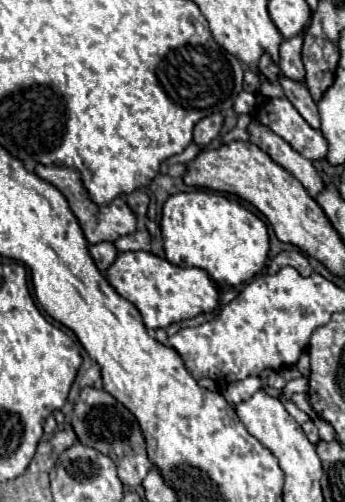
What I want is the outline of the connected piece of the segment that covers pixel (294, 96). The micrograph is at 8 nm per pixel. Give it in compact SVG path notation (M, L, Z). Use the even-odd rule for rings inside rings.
M280 76L280 84L284 88L286 98L298 108L298 112L302 112L302 118L312 126L312 128L320 128L320 116L318 116L318 108L316 102L312 100L308 88L300 82L288 80L284 76Z

